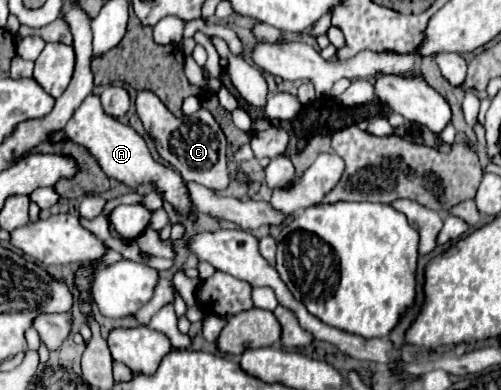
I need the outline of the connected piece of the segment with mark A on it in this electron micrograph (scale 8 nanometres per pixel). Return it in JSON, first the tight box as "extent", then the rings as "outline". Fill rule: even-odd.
{"extent":[64,94,192,214],"outline":[[[96,94],[86,96],[86,100],[80,104],[80,108],[74,112],[74,116],[68,120],[68,124],[64,128],[64,138],[72,140],[76,144],[84,144],[84,148],[88,148],[88,152],[92,152],[92,156],[96,156],[96,160],[98,160],[100,168],[106,172],[106,176],[116,178],[118,182],[124,182],[126,186],[140,186],[144,182],[152,182],[158,188],[158,192],[178,210],[178,214],[184,214],[192,208],[182,176],[176,170],[158,164],[150,156],[144,138],[140,134],[136,134],[130,126],[108,116],[102,110],[100,98]]]}

